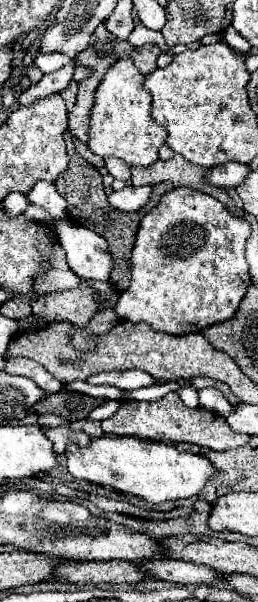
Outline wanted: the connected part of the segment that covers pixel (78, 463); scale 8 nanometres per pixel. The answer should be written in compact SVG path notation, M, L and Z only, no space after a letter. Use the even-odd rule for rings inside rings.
M100 436L84 448L70 444L66 448L66 468L74 478L110 486L122 494L132 494L150 504L196 496L214 476L214 466L198 454L178 452L174 444L150 442L130 436Z

